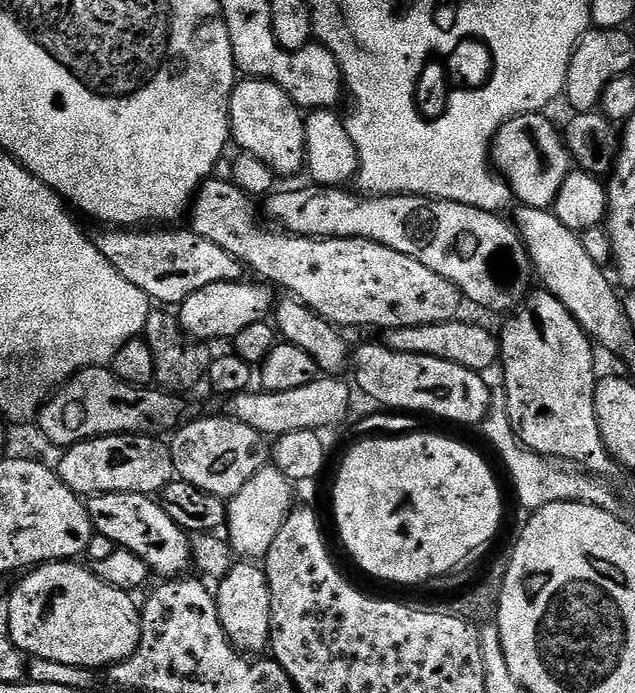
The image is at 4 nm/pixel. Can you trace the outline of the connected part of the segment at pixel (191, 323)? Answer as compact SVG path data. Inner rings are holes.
M238 280L214 282L214 286L206 286L203 290L190 294L190 298L186 298L178 308L181 329L200 342L231 341L238 334L242 334L246 326L268 320L274 312L273 289L264 282L248 283Z

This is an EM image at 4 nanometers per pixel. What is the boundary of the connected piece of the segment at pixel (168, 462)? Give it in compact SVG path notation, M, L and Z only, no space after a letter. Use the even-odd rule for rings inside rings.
M121 434L96 436L67 449L55 465L56 473L81 498L102 494L142 494L152 496L163 493L164 488L176 476L172 461L172 449L167 443L155 440L152 434Z

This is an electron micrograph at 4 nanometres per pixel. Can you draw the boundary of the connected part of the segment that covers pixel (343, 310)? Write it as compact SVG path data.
M213 178L205 180L204 185L201 186L199 192L197 192L195 200L192 201L190 220L191 216L191 231L198 233L202 238L206 238L206 242L214 242L214 246L222 246L222 250L226 250L235 260L240 261L245 269L252 271L253 268L253 270L260 275L257 277L259 277L261 281L267 282L269 285L275 286L277 289L279 289L278 287L285 288L285 290L288 291L285 293L291 294L295 299L299 300L301 304L312 309L313 312L318 313L323 320L329 320L333 326L339 326L341 329L382 328L381 330L389 330L400 327L426 326L427 324L455 321L457 317L461 315L459 312L460 304L462 305L462 293L456 289L454 282L442 278L442 274L434 274L434 270L429 270L427 266L422 266L422 262L418 262L415 258L408 257L407 254L398 254L398 250L390 250L390 246L382 246L373 240L363 240L362 238L330 238L329 240L315 240L309 236L292 236L290 233L283 230L273 230L258 215L257 201L253 199L253 197L246 195L246 193L244 193L237 184L232 183L232 181L218 181Z

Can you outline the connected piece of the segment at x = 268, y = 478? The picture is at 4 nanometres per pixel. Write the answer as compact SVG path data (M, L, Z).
M265 466L254 474L254 478L250 478L250 482L246 482L246 486L242 486L242 490L238 490L236 496L227 501L226 536L233 553L249 552L247 559L256 562L270 550L274 538L278 538L278 530L282 530L294 507L292 488L293 481L287 480L275 466Z

